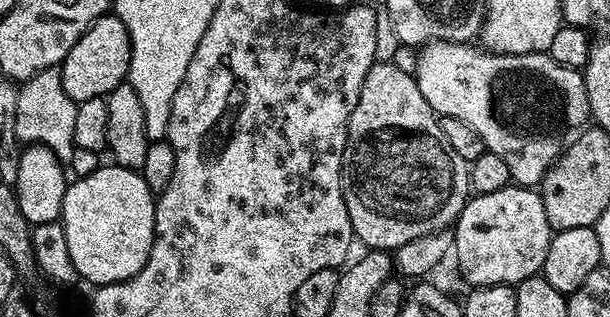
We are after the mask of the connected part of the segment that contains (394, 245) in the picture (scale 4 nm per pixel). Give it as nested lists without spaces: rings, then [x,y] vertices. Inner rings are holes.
[[[377,62],[372,66],[369,70],[369,74],[365,74],[365,86],[361,86],[361,94],[357,98],[357,106],[353,110],[353,114],[349,118],[349,122],[347,123],[347,141],[345,142],[345,150],[343,151],[343,197],[345,198],[345,206],[349,210],[349,222],[351,223],[351,230],[356,241],[359,240],[371,250],[394,250],[400,248],[401,246],[405,246],[405,242],[413,242],[417,238],[425,238],[429,234],[433,234],[434,232],[442,232],[444,230],[450,229],[452,225],[454,225],[455,221],[459,219],[459,215],[461,214],[461,210],[467,205],[469,199],[469,193],[471,192],[471,177],[469,175],[469,164],[468,161],[463,160],[461,158],[461,154],[457,154],[457,150],[453,150],[453,146],[449,146],[449,142],[445,138],[445,134],[441,130],[441,126],[439,125],[438,119],[435,115],[435,111],[429,106],[429,102],[425,102],[425,98],[421,94],[421,90],[417,86],[417,82],[415,81],[414,75],[410,71],[407,72],[403,68],[398,68],[398,63],[395,62]]]

